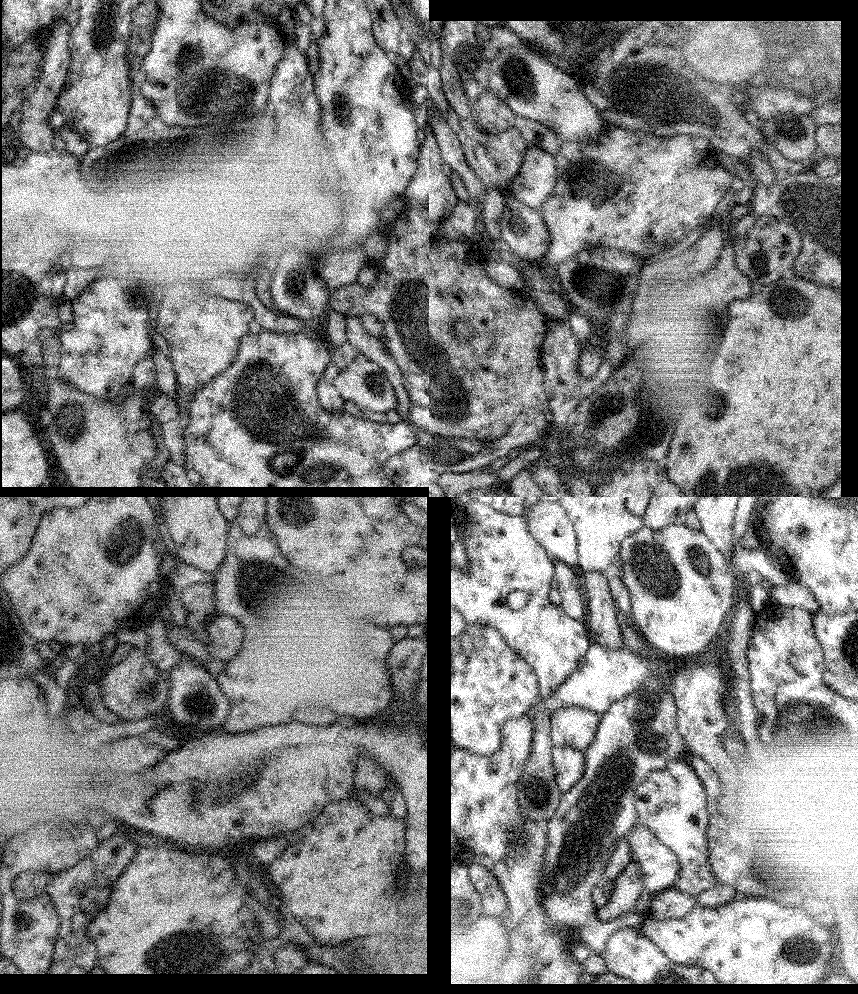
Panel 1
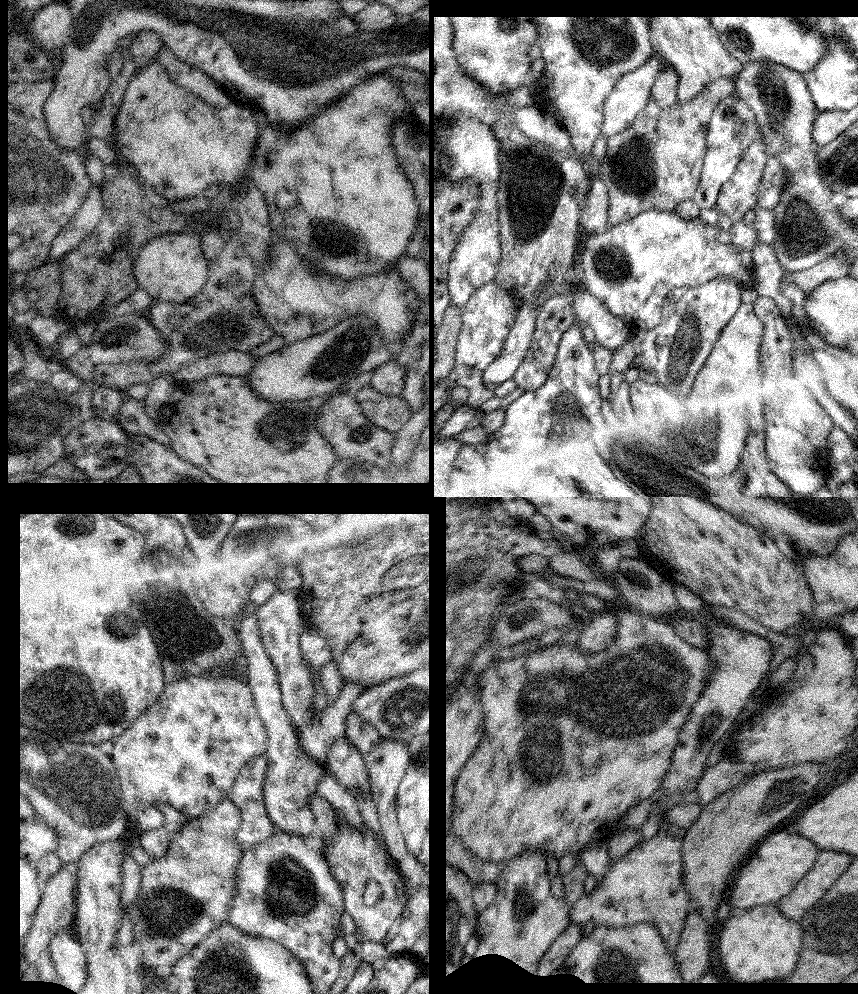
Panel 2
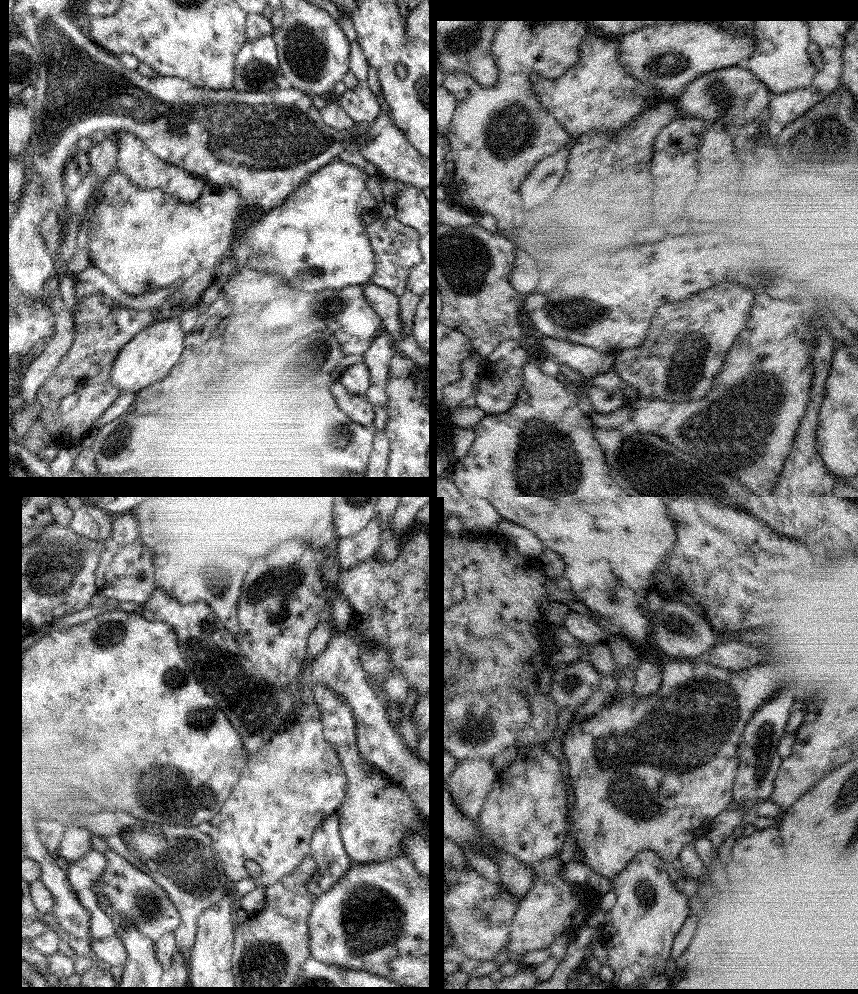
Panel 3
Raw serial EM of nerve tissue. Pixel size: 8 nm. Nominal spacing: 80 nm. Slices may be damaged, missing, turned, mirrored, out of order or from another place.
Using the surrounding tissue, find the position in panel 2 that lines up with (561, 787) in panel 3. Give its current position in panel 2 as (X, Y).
(472, 729)

